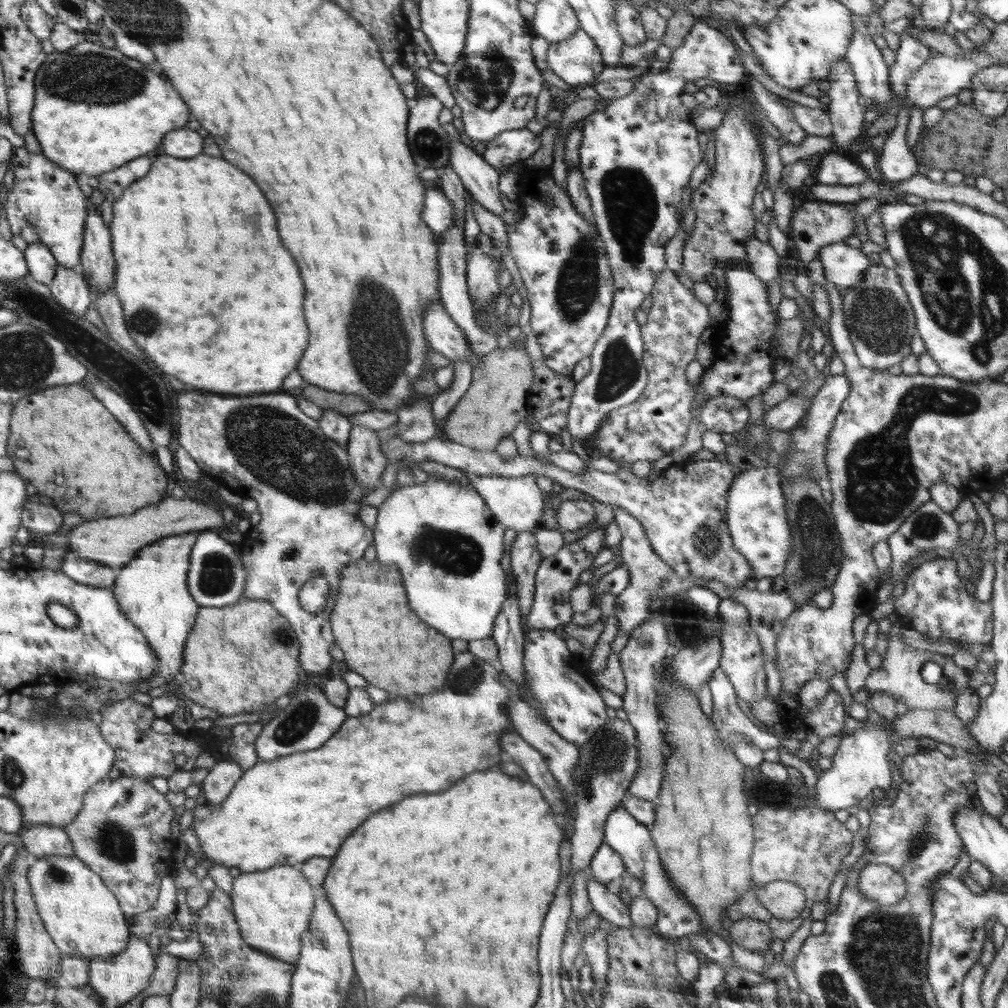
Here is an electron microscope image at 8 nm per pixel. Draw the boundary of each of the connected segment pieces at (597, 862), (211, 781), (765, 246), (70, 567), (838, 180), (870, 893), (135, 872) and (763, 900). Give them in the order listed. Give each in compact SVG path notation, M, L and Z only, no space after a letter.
M605 843L594 854L588 872L596 882L605 885L611 880L616 880L616 878L626 874L625 865L620 854Z
M238 758L216 762L209 770L206 778L201 782L201 791L206 798L207 806L222 804L231 794L232 787L243 775L243 769L239 767Z
M755 235L749 238L745 244L747 262L754 276L757 276L764 284L770 284L779 276L779 257L769 242L759 241Z
M69 551L63 558L61 571L72 577L72 580L79 581L80 584L110 588L115 583L119 569L115 570L108 565L82 559Z
M836 153L826 154L816 170L816 180L823 185L857 185L870 177L870 170Z
M886 864L866 865L860 871L854 888L862 893L864 898L880 906L896 906L908 896L908 885L904 877Z
M120 776L117 779L106 778L95 784L85 795L83 808L75 820L64 827L64 832L74 848L75 857L84 860L88 868L96 868L104 880L108 880L108 888L112 888L115 896L120 896L120 904L124 904L124 914L135 920L138 914L148 912L154 907L162 878L168 876L174 866L174 838L170 834L170 820L174 818L174 808L168 804L167 797L162 796L150 786L150 780L142 780L135 776Z
M776 881L767 889L756 891L755 895L765 912L783 920L797 918L806 900L805 893L787 881Z

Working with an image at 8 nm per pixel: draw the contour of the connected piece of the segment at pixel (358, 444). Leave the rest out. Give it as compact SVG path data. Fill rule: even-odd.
M351 427L350 441L346 445L351 471L361 486L377 486L387 456L381 451L378 432L366 427Z

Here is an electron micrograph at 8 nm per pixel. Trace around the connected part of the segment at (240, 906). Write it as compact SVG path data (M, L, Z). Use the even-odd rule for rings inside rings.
M275 865L264 871L241 873L233 880L229 896L243 940L258 951L295 965L302 954L302 939L314 918L310 885L302 870L292 865Z

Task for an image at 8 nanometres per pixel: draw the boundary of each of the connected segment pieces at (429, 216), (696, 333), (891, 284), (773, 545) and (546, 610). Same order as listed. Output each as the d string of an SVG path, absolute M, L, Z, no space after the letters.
M428 189L421 216L438 237L456 223L456 208L452 206L452 200L448 200L443 189Z
M666 267L662 269L654 281L651 297L653 301L647 313L647 322L640 327L647 386L638 400L609 412L594 436L596 452L600 452L602 456L608 456L624 467L630 467L637 460L649 460L654 463L664 456L670 456L670 452L674 448L680 448L685 441L689 426L692 424L691 402L698 393L696 386L691 386L687 380L686 368L695 361L696 345L703 330L711 322L707 306L695 297L692 290L678 281L676 272L672 269Z
M881 262L871 263L858 284L842 291L842 308L844 326L848 329L848 336L861 366L871 371L884 371L896 364L900 365L904 358L910 356L911 340L917 334L915 314L895 269L887 268Z
M769 463L765 468L740 471L733 478L728 492L725 523L734 548L746 557L752 567L751 576L757 581L782 575L792 554L793 538L781 479L776 464Z
M598 527L582 538L562 545L556 554L543 557L535 576L533 606L526 619L529 632L540 629L553 630L556 626L571 621L574 611L570 607L570 591L580 583L580 574L592 565L592 561L602 549L604 540L605 528Z

